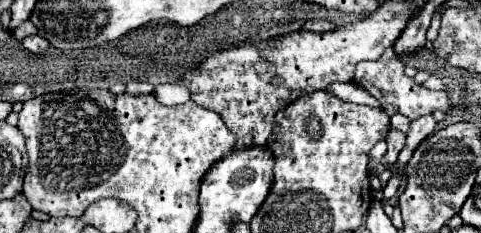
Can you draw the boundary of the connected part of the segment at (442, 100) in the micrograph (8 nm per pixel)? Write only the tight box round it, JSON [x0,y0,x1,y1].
[353,48,451,120]

